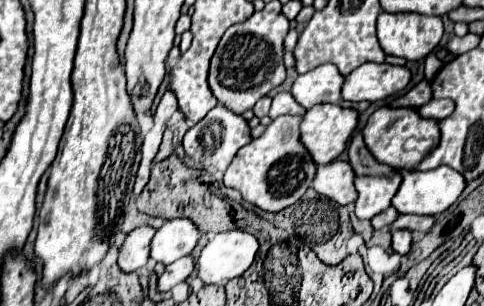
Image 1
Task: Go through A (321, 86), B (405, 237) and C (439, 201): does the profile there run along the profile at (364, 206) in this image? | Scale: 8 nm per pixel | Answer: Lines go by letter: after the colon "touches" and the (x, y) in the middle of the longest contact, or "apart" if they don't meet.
A: apart
B: apart
C: touches (397, 189)

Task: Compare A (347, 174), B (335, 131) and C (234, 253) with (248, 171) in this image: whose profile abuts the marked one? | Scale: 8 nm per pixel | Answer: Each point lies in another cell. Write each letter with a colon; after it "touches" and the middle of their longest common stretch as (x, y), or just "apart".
A: touches (314, 176)
B: touches (305, 145)
C: apart

